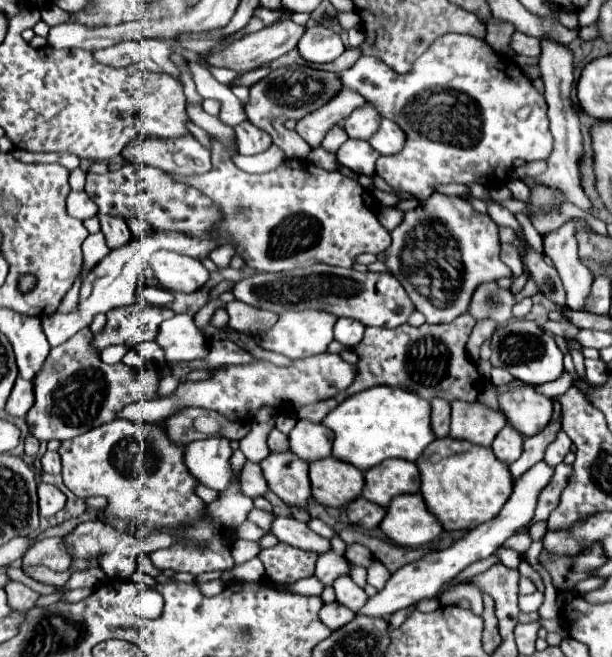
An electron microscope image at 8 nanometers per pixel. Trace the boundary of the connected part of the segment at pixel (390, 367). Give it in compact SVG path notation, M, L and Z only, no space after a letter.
M468 313L444 325L424 323L420 327L412 327L404 323L396 329L368 327L364 339L352 347L352 351L358 353L358 363L356 363L358 375L354 383L348 389L344 389L344 393L338 393L330 399L322 399L314 405L300 407L298 417L310 421L322 421L344 399L348 399L358 391L370 389L374 385L406 387L408 391L418 393L426 401L432 401L434 397L444 397L448 401L456 401L456 399L476 401L482 389L482 375L466 355L466 341L472 333L472 327L474 321Z

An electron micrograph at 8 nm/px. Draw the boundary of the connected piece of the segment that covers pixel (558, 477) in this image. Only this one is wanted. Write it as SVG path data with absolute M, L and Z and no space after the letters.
M560 463L560 465L554 469L552 481L540 491L534 519L532 519L528 525L524 525L518 533L526 533L526 531L528 531L534 523L538 523L538 521L548 521L548 515L556 509L556 505L558 505L558 501L560 501L560 493L562 493L562 489L564 489L564 481L568 481L568 473L572 473L572 467L570 467L570 465L564 465L564 463Z

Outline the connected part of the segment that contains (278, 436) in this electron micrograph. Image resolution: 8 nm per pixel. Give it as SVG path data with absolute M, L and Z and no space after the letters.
M272 429L270 435L268 435L268 447L270 447L270 451L276 451L276 453L280 453L280 451L288 451L288 449L290 449L288 435L280 433L278 429Z

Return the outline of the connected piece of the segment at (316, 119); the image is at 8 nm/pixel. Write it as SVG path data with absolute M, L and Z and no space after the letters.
M340 89L340 93L336 93L326 105L322 105L320 109L302 117L296 125L296 133L314 149L322 143L326 131L332 125L346 119L352 111L356 111L364 105L366 105L366 99L360 93L356 93L352 89Z

